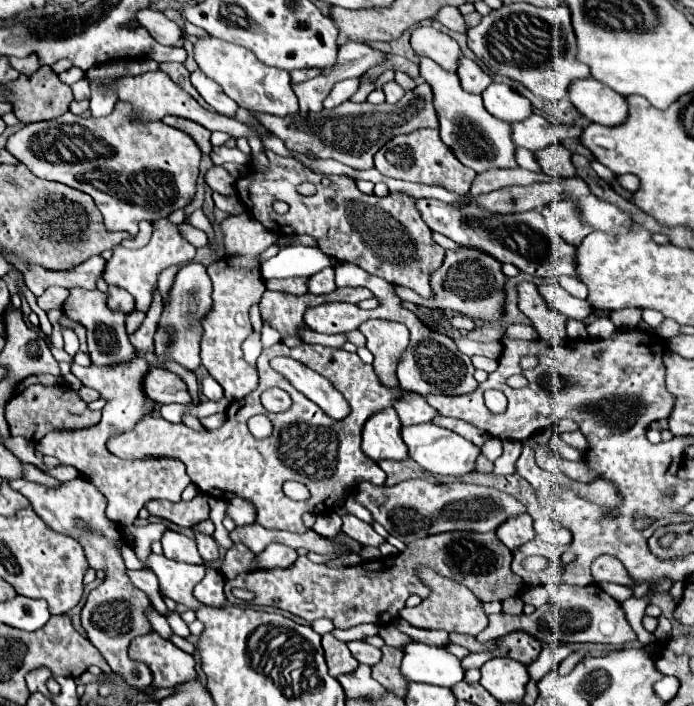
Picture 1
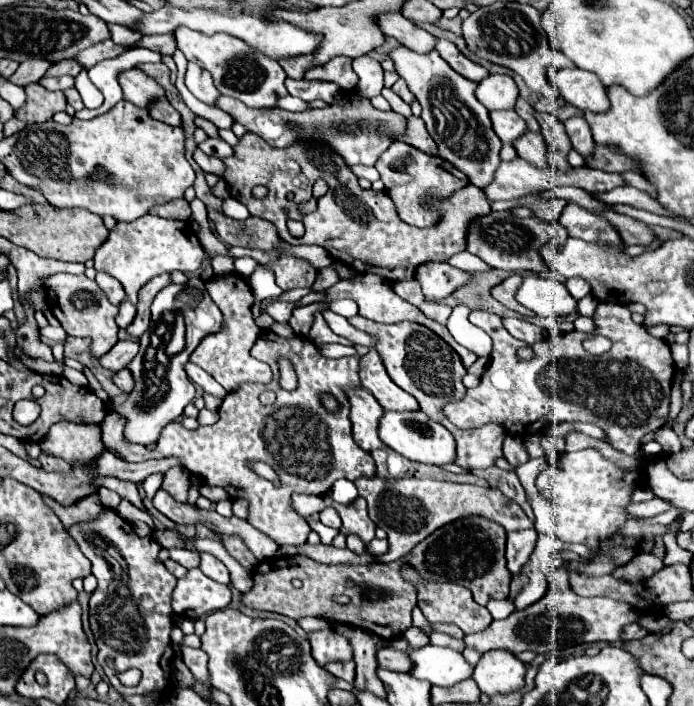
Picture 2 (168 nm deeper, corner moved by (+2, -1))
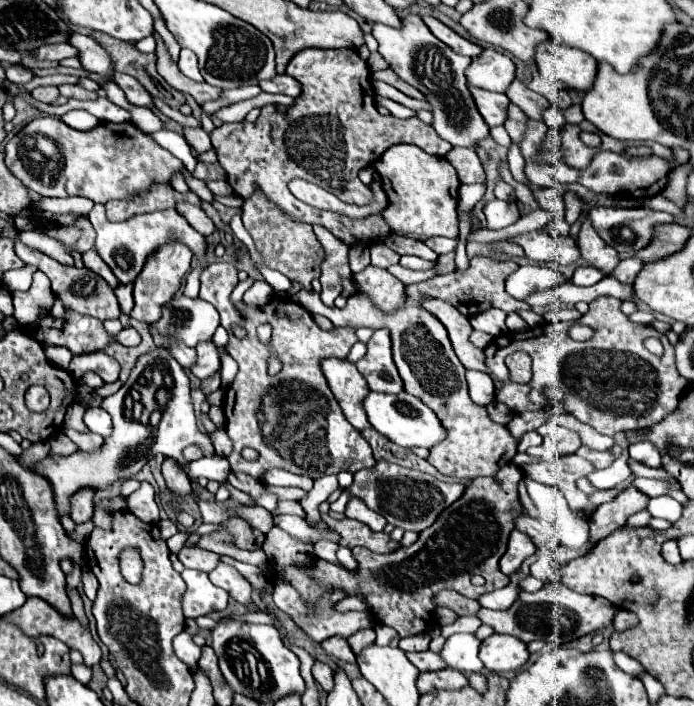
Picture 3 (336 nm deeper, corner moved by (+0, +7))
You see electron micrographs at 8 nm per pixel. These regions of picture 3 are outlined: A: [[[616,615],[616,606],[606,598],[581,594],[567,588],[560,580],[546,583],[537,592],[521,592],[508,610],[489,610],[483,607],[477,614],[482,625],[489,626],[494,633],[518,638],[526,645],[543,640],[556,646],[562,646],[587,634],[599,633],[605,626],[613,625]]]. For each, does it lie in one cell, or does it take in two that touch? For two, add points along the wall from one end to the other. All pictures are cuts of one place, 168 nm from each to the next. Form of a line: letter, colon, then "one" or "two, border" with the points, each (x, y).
A: one

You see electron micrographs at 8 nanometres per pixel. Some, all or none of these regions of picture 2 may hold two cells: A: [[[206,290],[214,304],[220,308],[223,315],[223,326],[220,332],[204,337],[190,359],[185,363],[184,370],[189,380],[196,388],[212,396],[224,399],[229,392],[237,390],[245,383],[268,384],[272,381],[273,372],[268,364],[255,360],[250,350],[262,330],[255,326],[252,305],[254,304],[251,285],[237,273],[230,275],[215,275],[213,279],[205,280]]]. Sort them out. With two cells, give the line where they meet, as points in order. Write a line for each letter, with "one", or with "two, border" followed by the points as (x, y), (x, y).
A: two, border (189, 361), (196, 363), (228, 392)

